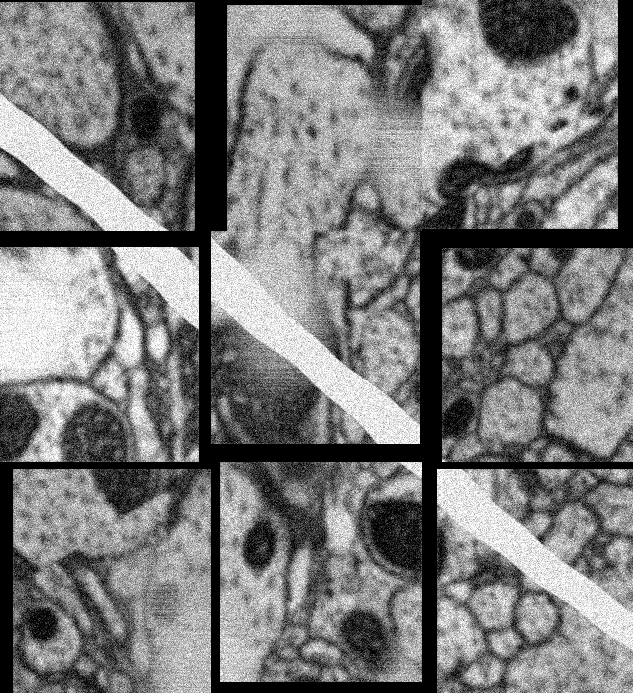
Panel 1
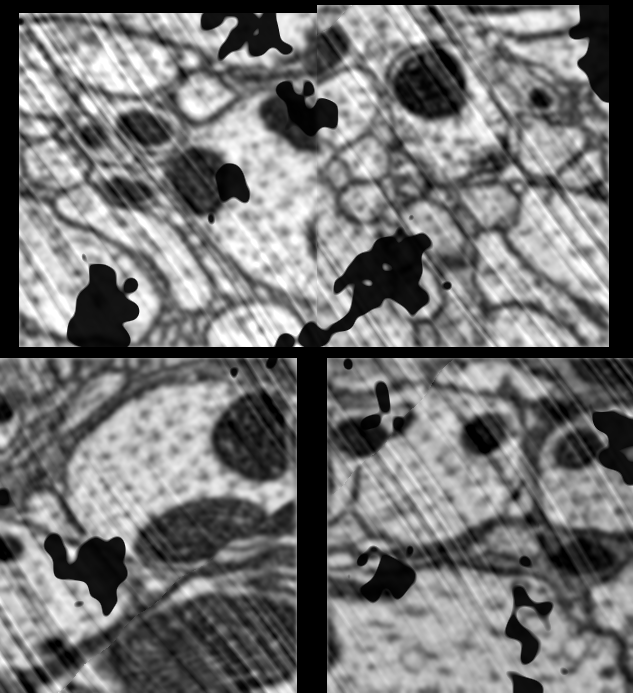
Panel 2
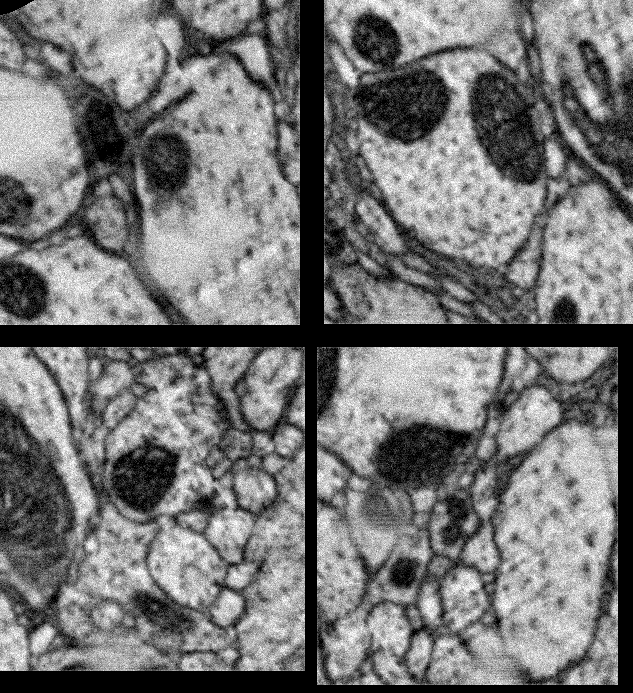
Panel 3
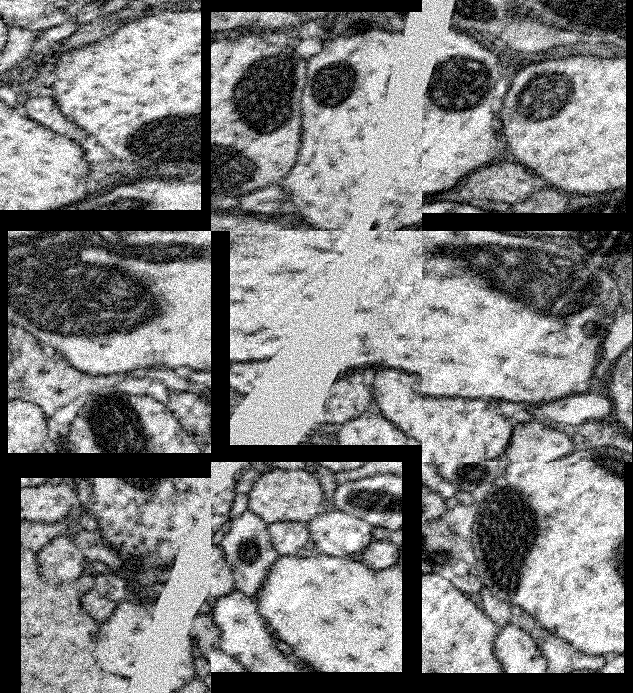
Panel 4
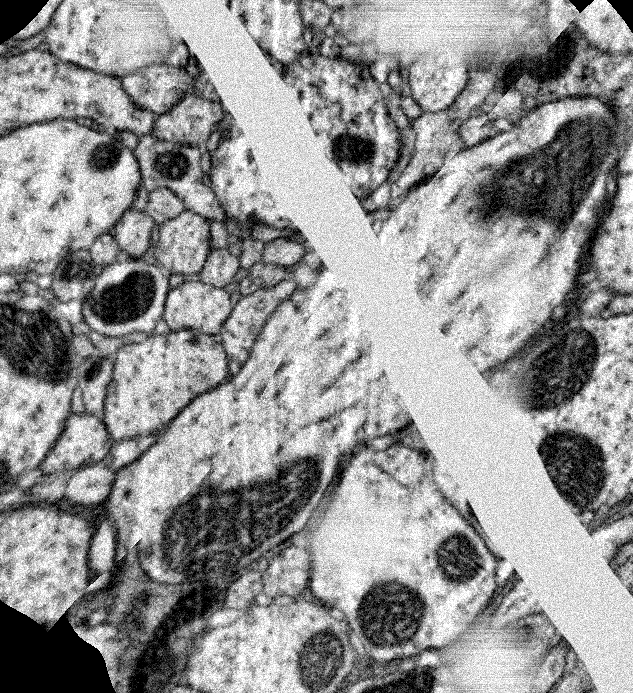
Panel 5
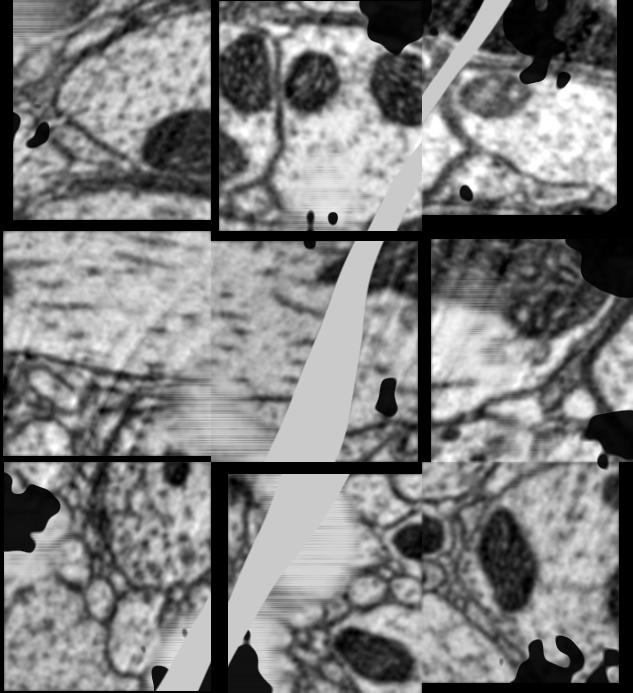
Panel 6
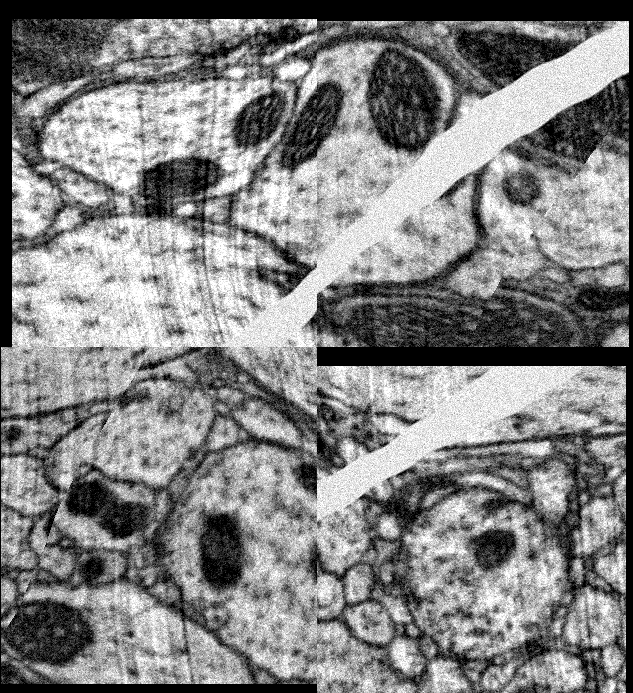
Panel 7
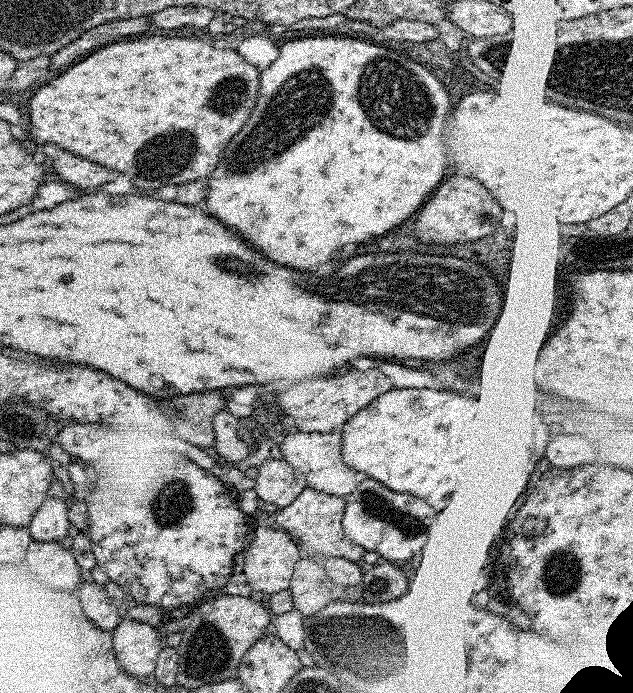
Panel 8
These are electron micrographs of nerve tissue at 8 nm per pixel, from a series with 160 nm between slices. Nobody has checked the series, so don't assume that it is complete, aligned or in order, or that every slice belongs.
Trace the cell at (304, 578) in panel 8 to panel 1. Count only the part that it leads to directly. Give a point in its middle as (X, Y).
(531, 305)

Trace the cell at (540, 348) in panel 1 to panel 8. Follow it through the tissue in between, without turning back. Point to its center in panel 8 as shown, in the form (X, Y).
(272, 557)

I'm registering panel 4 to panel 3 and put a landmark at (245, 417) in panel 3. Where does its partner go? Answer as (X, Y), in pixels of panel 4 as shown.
(133, 572)

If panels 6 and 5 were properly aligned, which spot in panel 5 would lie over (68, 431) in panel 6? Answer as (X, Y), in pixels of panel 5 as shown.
(424, 102)

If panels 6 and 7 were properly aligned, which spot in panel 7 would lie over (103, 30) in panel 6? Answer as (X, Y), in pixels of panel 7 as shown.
(99, 80)

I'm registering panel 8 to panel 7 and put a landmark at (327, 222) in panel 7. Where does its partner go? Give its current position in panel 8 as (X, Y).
(327, 201)

